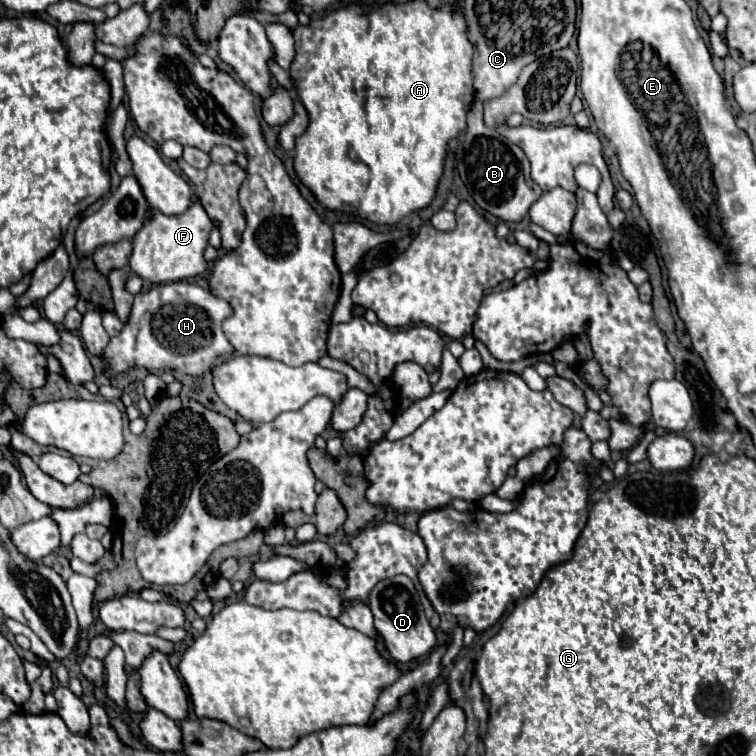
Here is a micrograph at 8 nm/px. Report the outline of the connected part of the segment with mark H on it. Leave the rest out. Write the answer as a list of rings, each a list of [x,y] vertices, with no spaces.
[[[170,282],[170,284],[152,286],[148,292],[136,294],[130,316],[124,324],[124,330],[116,338],[112,338],[110,344],[104,348],[104,352],[100,354],[100,360],[104,362],[102,372],[108,378],[116,378],[118,374],[124,374],[130,368],[180,370],[180,372],[192,376],[194,380],[200,380],[214,366],[214,362],[218,358],[230,356],[234,352],[232,344],[228,342],[228,338],[222,332],[222,320],[226,320],[228,316],[232,316],[232,306],[226,300],[216,298],[212,292],[208,292],[196,284]]]

